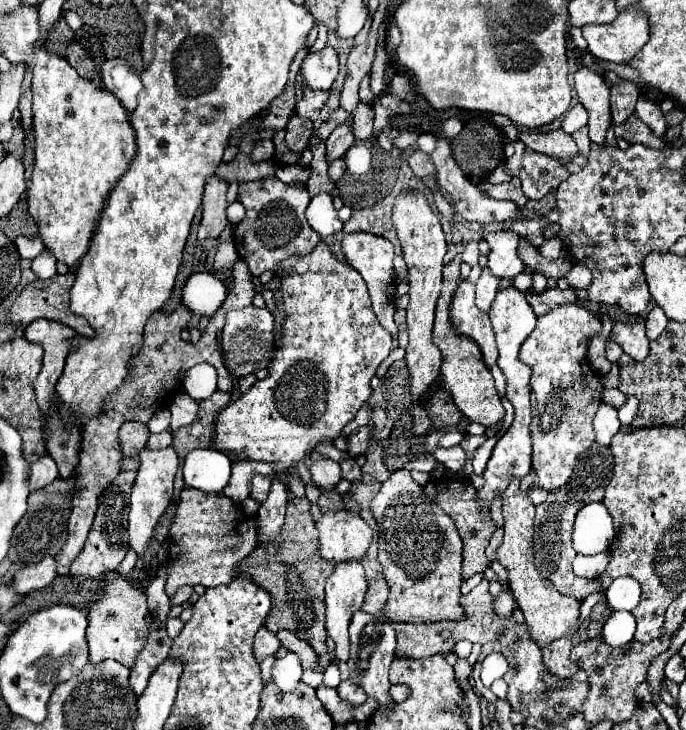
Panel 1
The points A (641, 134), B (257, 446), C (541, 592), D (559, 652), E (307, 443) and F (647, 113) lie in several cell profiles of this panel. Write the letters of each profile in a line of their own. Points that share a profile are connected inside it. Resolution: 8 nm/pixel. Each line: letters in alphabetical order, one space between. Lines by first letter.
A
B E
C
D
F

